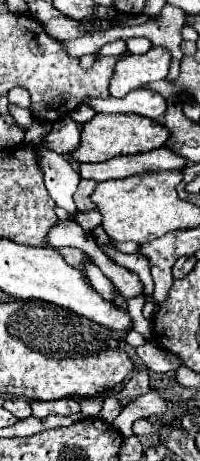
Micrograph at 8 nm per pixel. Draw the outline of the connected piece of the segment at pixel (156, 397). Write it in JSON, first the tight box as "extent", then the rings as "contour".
{"extent":[114,390,168,438],"contour":[[[150,390],[148,394],[136,398],[132,404],[128,404],[114,420],[114,426],[120,430],[120,434],[124,438],[128,438],[128,436],[132,436],[132,424],[138,418],[162,418],[168,412],[166,400],[168,398],[164,398],[160,392]]]}

